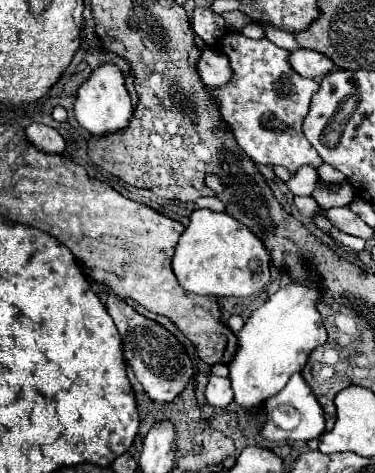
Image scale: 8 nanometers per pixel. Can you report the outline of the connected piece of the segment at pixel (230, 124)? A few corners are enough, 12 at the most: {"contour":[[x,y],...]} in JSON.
{"contour":[[228,30],[232,78],[206,86],[264,166],[320,166],[302,134],[318,82],[268,38]]}

